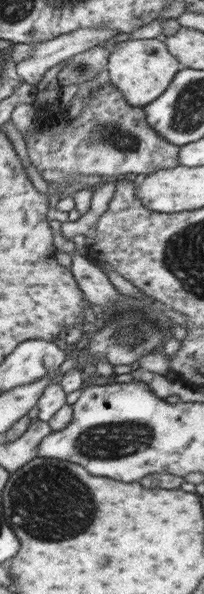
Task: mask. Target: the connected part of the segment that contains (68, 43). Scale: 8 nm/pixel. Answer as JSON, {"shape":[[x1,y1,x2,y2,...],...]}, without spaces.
{"shape":[[80,28,53,40,37,43,32,45,33,56,16,65,17,74,27,84,37,85,51,67,74,57,75,54,104,44,118,34,112,28]]}

